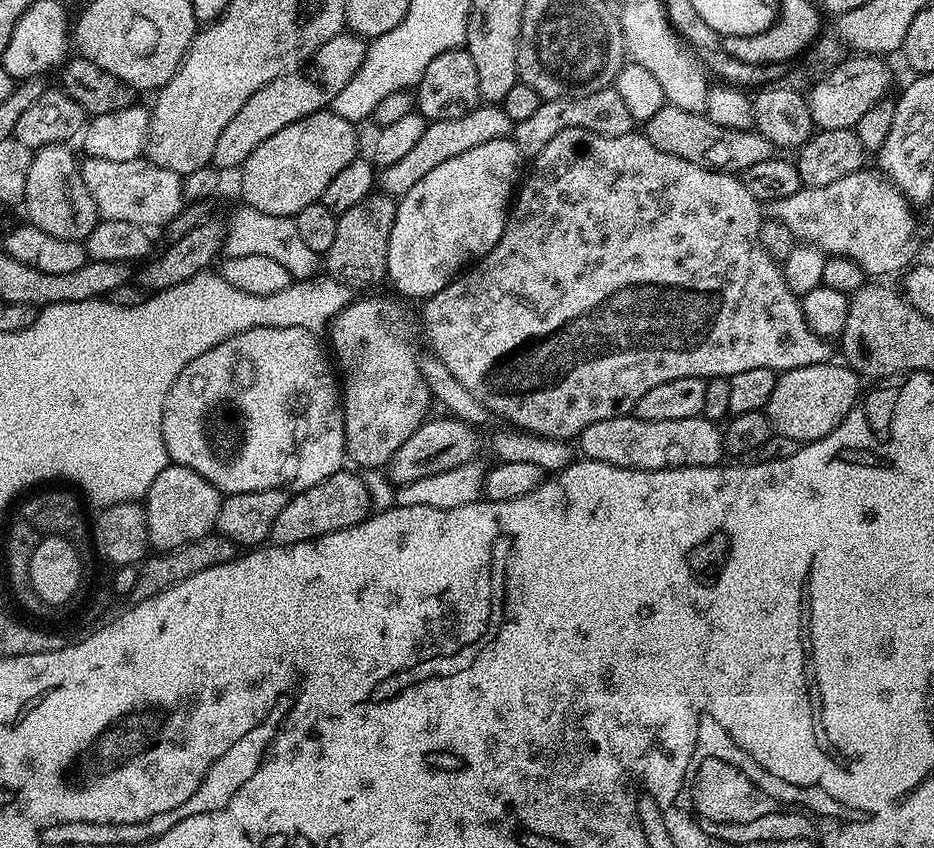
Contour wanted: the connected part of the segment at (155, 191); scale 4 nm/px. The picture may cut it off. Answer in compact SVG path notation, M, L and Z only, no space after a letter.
M87 157L81 163L80 173L86 178L91 203L105 220L134 222L145 230L153 230L159 224L168 224L184 208L186 193L184 180L174 170L162 170L147 158L130 162L106 162L105 159Z

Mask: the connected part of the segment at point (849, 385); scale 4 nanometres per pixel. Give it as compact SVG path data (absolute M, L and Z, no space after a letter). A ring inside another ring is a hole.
M840 362L802 366L779 373L766 409L773 433L785 436L790 442L807 442L829 436L860 399L860 383L861 377Z

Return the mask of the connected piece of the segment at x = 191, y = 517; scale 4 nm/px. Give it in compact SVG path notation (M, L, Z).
M169 462L162 474L154 478L154 483L150 485L150 490L142 501L149 545L157 553L163 554L193 544L198 538L209 535L216 527L221 499L222 493L210 486L210 482L202 478L202 474L181 464Z

